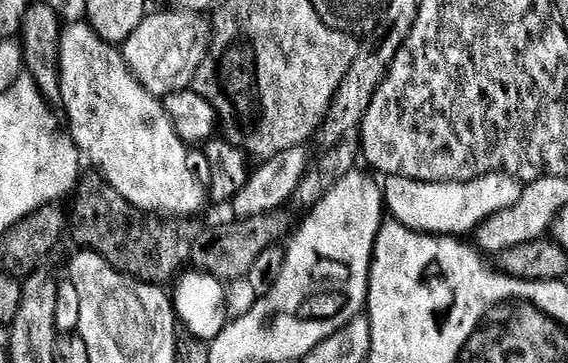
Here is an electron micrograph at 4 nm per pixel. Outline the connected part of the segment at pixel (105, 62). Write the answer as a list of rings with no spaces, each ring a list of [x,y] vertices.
[[[87,21],[72,22],[63,27],[60,32],[60,72],[62,75],[63,83],[66,85],[66,94],[68,98],[68,108],[70,110],[68,118],[72,124],[70,128],[70,135],[73,141],[78,145],[81,155],[85,159],[88,158],[93,162],[95,169],[102,175],[104,181],[110,183],[113,188],[126,200],[130,200],[130,204],[137,206],[139,210],[151,212],[157,216],[175,216],[177,218],[191,219],[196,216],[196,213],[203,208],[204,205],[209,205],[210,190],[202,179],[196,175],[196,170],[192,167],[192,158],[190,147],[187,142],[180,138],[176,131],[176,125],[172,122],[172,117],[168,114],[168,107],[157,95],[151,94],[144,85],[137,80],[136,75],[132,73],[131,68],[128,66],[128,61],[125,60],[123,53],[117,47],[111,46],[106,40],[102,40],[102,36],[92,30]]]

